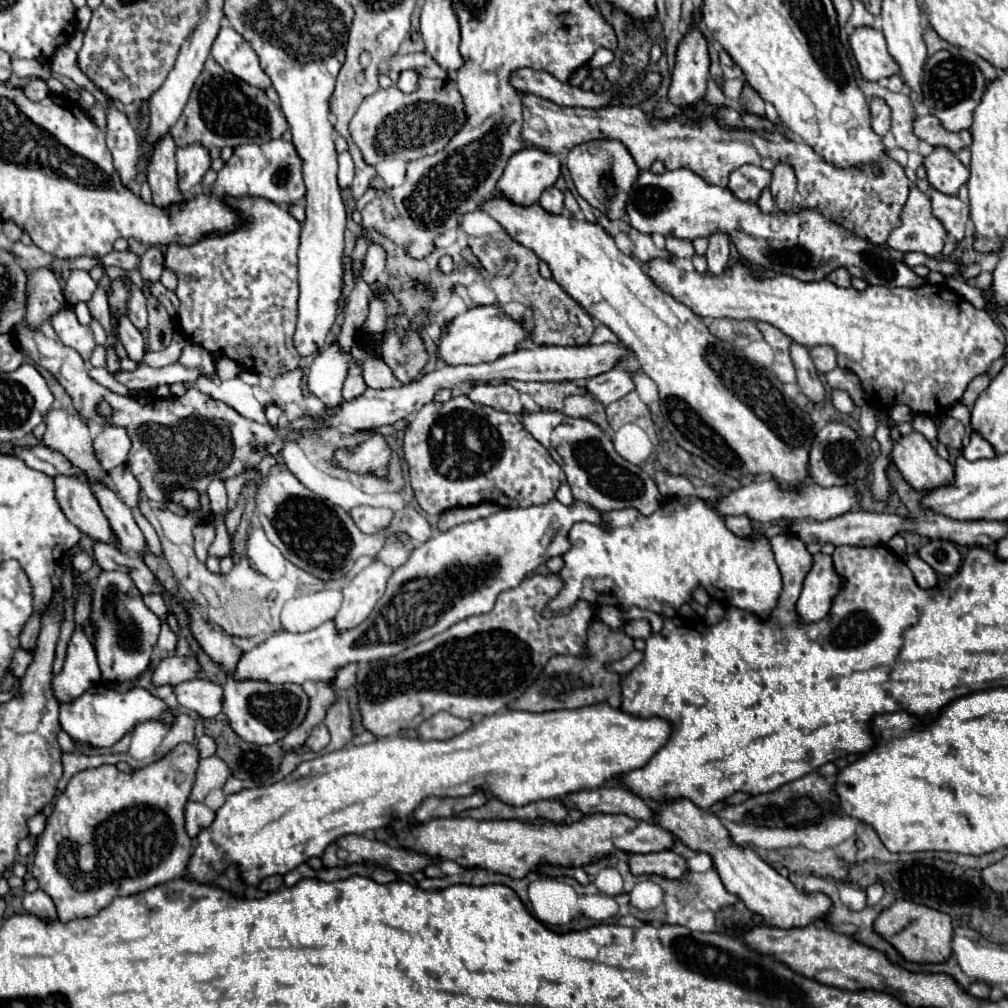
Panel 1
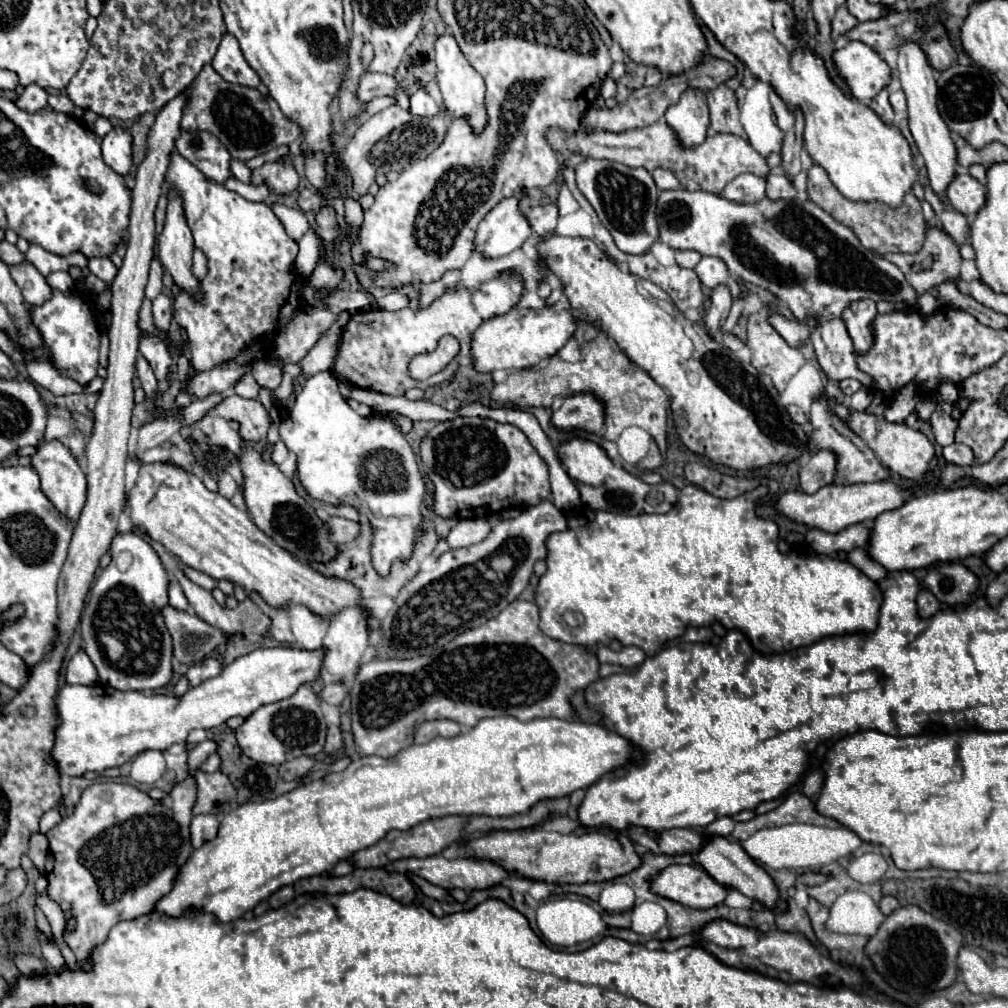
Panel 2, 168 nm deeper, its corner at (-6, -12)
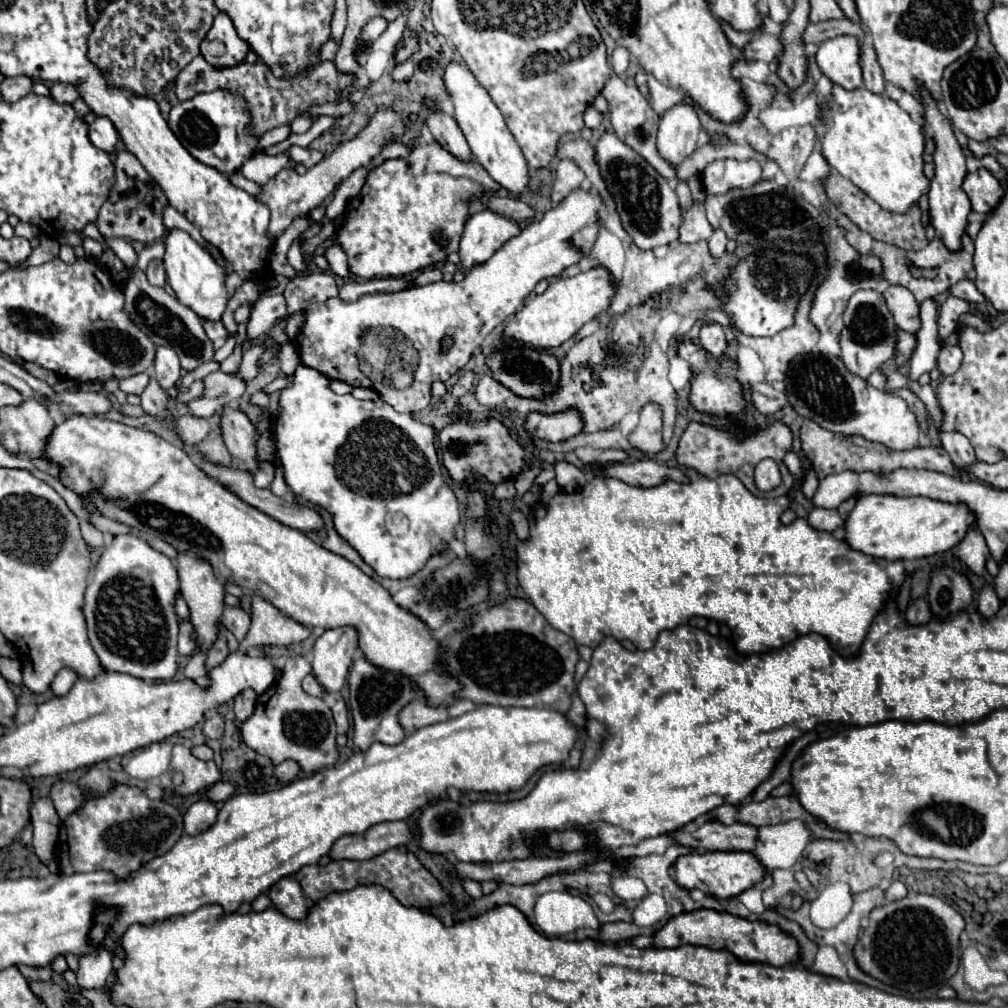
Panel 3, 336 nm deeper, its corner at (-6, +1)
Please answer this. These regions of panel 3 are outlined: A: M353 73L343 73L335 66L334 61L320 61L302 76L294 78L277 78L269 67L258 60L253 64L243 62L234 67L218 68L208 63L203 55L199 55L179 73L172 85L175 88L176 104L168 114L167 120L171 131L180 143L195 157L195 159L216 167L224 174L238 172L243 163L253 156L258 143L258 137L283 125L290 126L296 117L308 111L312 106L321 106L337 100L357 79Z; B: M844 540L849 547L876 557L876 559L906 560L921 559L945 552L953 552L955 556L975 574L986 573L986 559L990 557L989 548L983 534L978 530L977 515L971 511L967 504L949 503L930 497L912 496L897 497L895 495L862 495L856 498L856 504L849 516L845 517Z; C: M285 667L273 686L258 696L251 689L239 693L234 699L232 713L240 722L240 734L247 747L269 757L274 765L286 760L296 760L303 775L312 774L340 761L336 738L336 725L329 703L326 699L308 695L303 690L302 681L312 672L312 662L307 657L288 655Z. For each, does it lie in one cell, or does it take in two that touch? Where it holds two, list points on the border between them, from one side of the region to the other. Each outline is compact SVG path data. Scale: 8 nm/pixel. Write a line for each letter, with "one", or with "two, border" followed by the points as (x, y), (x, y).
A: two, border (175, 101), (217, 88), (236, 93), (244, 101), (249, 114), (247, 128), (257, 137)
B: two, border (977, 529), (973, 528), (955, 546), (954, 551)
C: two, border (257, 695), (253, 711), (246, 719), (240, 722)

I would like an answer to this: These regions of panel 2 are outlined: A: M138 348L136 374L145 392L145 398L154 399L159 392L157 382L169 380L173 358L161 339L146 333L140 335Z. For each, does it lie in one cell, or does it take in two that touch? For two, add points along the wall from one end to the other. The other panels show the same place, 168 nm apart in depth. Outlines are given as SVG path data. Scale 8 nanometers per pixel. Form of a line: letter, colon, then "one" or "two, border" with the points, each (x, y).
A: two, border (139, 353), (148, 363), (157, 381)

